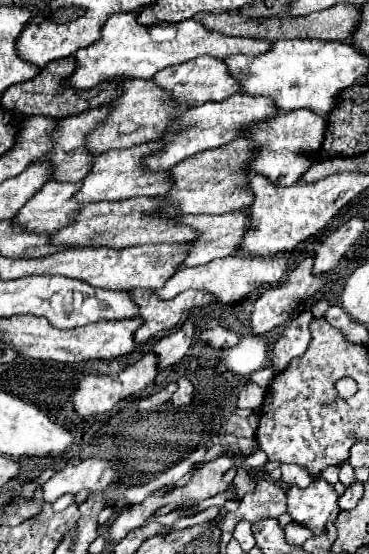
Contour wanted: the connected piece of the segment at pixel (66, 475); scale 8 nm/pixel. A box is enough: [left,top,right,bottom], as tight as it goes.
[43,457,117,503]

